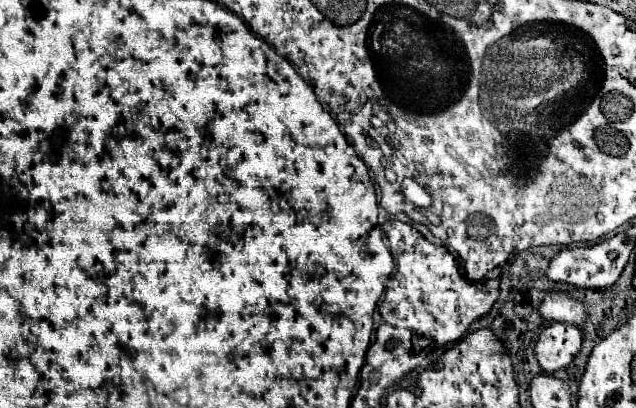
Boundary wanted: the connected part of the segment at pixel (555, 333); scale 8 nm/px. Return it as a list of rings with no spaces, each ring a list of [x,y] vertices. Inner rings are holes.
[[[552,324],[548,326],[536,346],[534,346],[534,356],[544,368],[544,372],[556,372],[560,368],[566,368],[572,358],[580,352],[582,348],[582,332],[576,326],[568,324]]]

